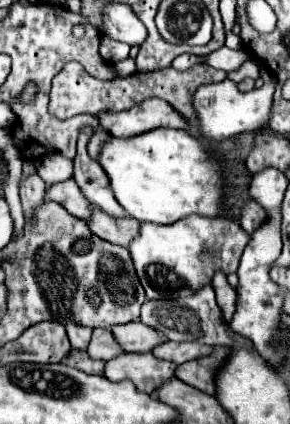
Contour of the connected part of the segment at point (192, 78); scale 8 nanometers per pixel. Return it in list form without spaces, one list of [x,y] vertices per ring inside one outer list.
[[[70,61],[64,65],[64,69],[52,79],[52,93],[50,93],[50,113],[56,119],[70,119],[80,113],[100,113],[100,111],[124,111],[148,97],[160,97],[164,101],[170,101],[174,109],[178,109],[192,127],[196,127],[196,111],[192,105],[192,97],[200,85],[218,83],[224,81],[226,73],[218,71],[210,65],[196,65],[188,71],[176,71],[172,67],[150,71],[150,73],[134,73],[130,77],[118,77],[114,81],[100,81],[92,77],[80,63]]]

